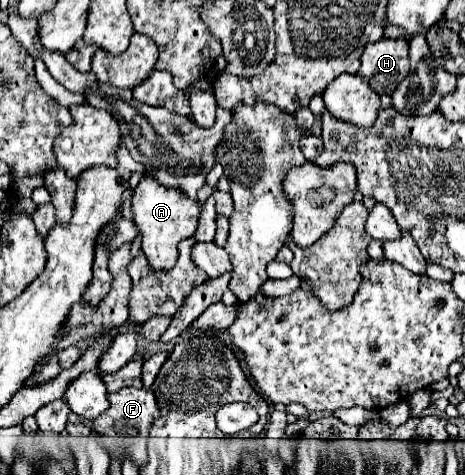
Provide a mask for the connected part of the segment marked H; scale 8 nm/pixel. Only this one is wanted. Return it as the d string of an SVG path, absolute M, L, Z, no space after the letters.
M383 38L367 44L361 56L359 76L367 78L371 90L377 94L393 94L399 82L409 74L409 48L407 40Z

